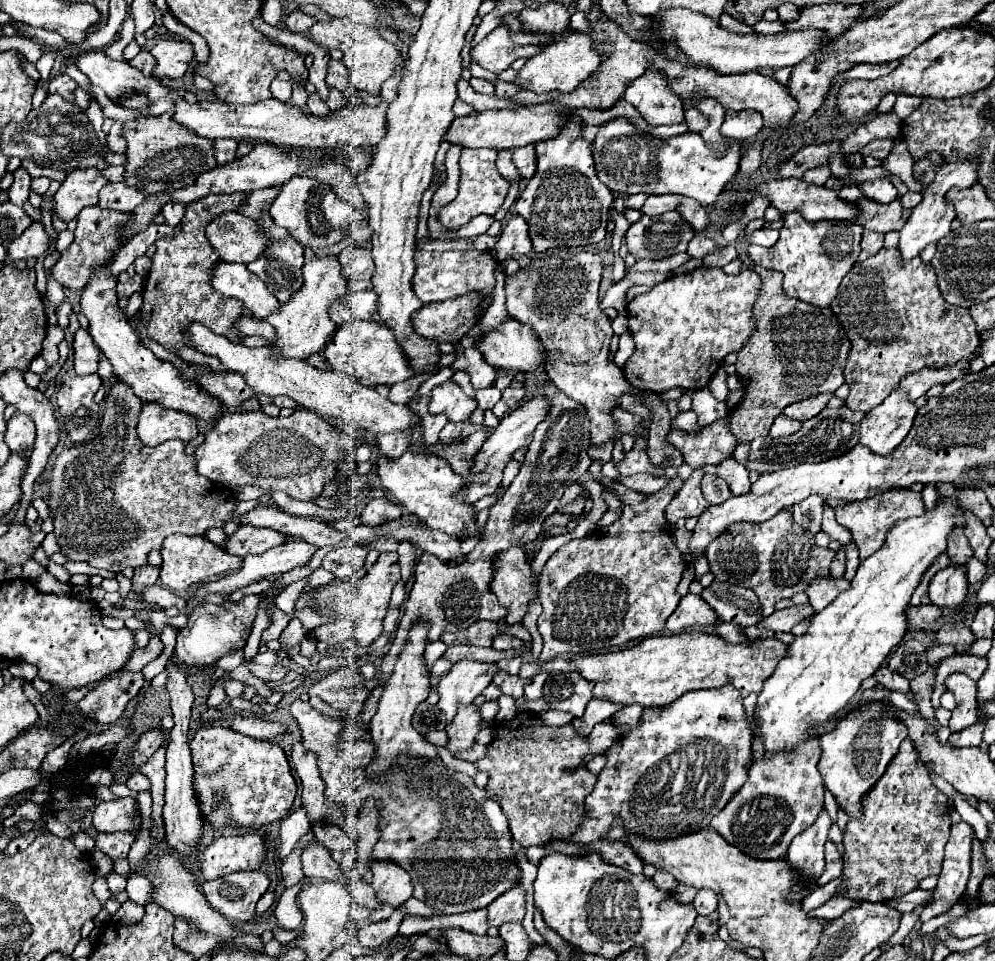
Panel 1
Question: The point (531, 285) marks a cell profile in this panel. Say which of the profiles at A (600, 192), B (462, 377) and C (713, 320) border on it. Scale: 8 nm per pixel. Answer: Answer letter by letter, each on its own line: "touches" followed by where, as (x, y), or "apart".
A: touches (556, 247)
B: apart
C: touches (626, 378)

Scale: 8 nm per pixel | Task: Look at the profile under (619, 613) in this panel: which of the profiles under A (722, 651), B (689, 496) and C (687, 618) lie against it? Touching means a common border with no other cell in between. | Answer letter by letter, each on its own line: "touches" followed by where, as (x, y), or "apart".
A: touches (592, 655)
B: touches (664, 512)
C: touches (671, 613)

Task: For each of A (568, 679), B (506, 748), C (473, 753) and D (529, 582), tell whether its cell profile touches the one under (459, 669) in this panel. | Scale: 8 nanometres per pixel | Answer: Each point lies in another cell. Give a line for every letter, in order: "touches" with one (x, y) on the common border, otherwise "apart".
A: apart
B: apart
C: apart
D: apart

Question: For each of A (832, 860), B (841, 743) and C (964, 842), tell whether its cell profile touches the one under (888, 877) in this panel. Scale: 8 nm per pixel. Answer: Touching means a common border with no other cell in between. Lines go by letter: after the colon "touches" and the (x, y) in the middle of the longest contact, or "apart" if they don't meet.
A: touches (842, 867)
B: touches (877, 781)
C: touches (944, 850)

